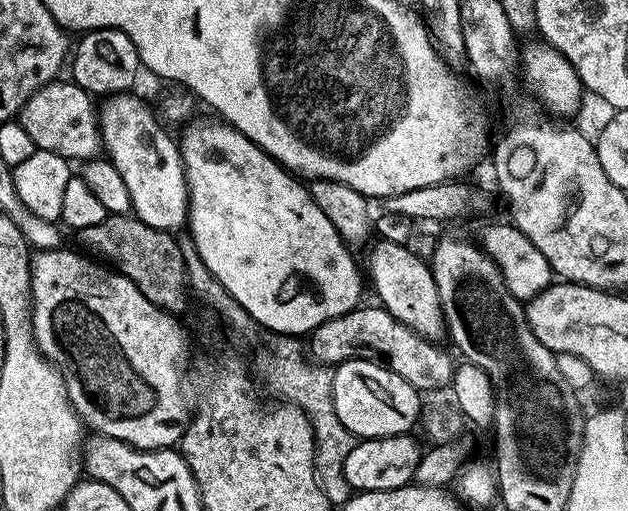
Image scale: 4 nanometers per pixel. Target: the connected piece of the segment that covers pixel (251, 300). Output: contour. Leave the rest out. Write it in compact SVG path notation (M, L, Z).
M213 120L190 123L179 136L181 161L189 187L187 232L211 274L226 288L227 294L270 333L301 338L323 322L345 316L358 307L362 303L362 269L361 272L357 269L349 253L352 252L350 245L341 239L327 214L319 210L308 187L242 132Z

